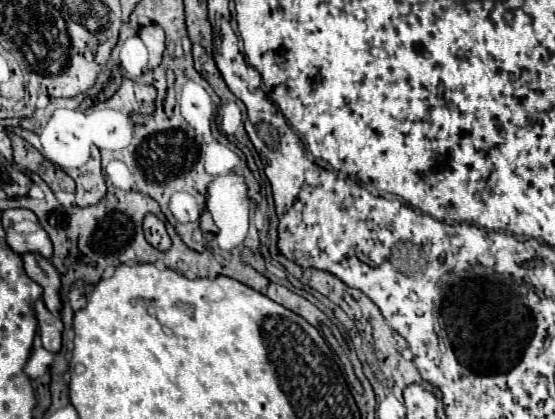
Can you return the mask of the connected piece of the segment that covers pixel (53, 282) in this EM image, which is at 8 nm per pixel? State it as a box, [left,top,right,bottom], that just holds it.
[23,253,63,313]

